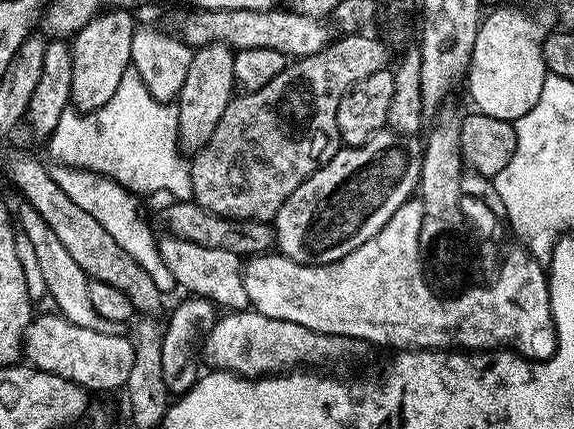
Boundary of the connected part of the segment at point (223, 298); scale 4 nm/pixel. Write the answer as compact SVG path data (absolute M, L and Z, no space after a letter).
M163 236L157 241L160 258L164 258L164 264L168 270L172 270L172 278L179 289L187 288L187 293L202 297L222 310L242 310L247 307L246 290L242 281L244 264L239 256L228 250L200 246L178 236Z

